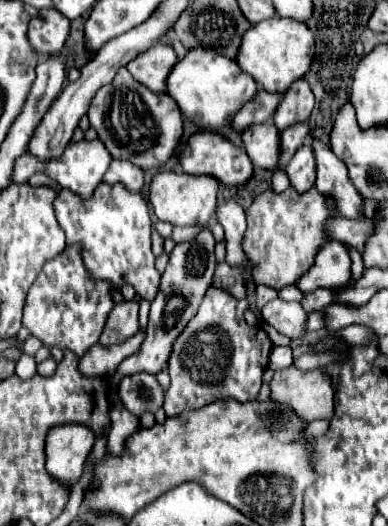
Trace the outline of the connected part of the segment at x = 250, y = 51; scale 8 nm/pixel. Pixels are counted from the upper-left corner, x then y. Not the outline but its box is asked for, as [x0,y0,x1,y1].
[237,17,315,95]

